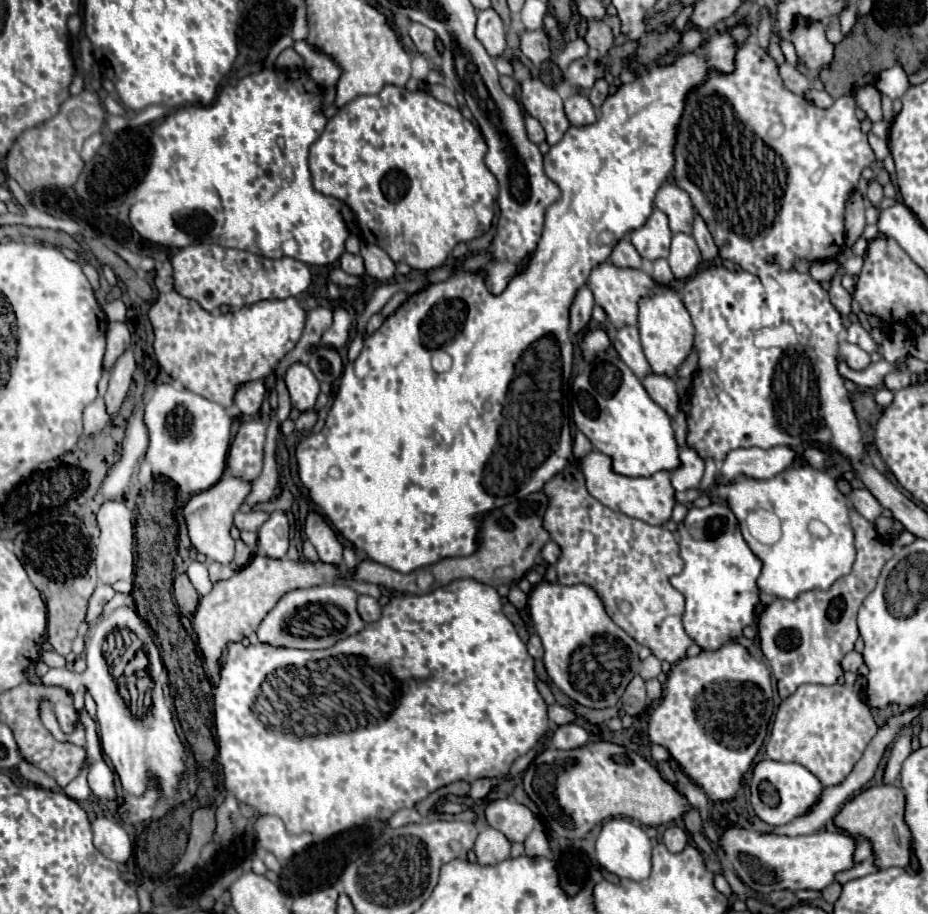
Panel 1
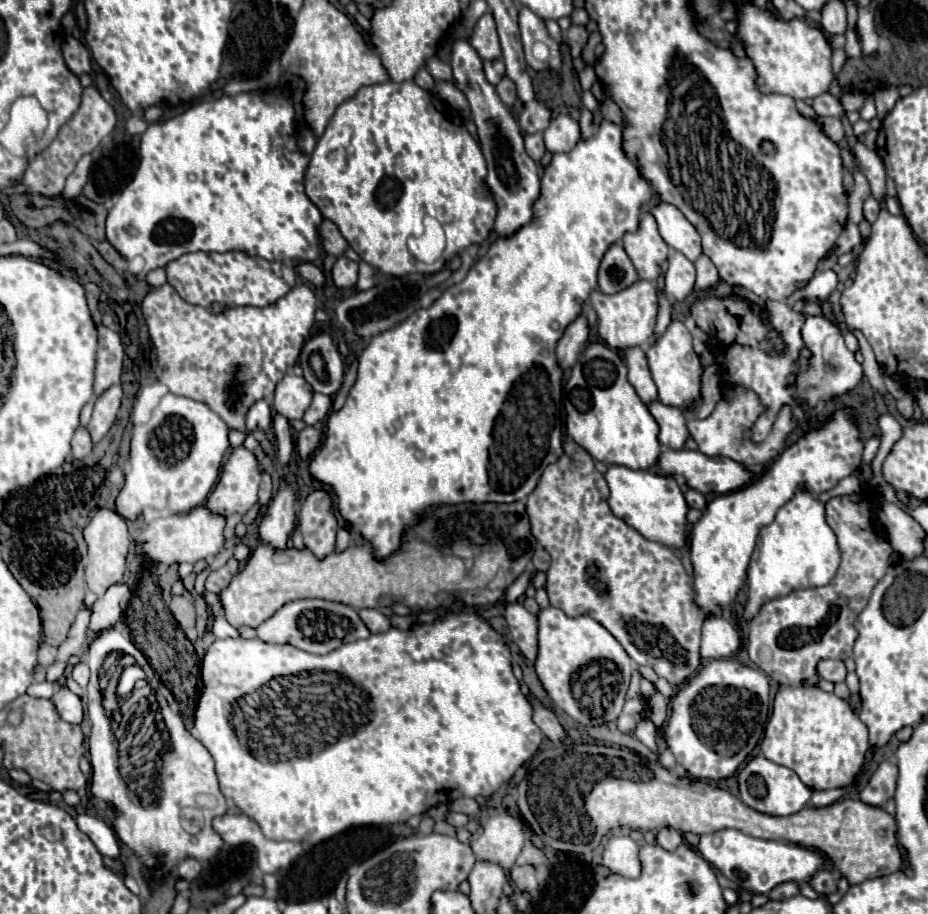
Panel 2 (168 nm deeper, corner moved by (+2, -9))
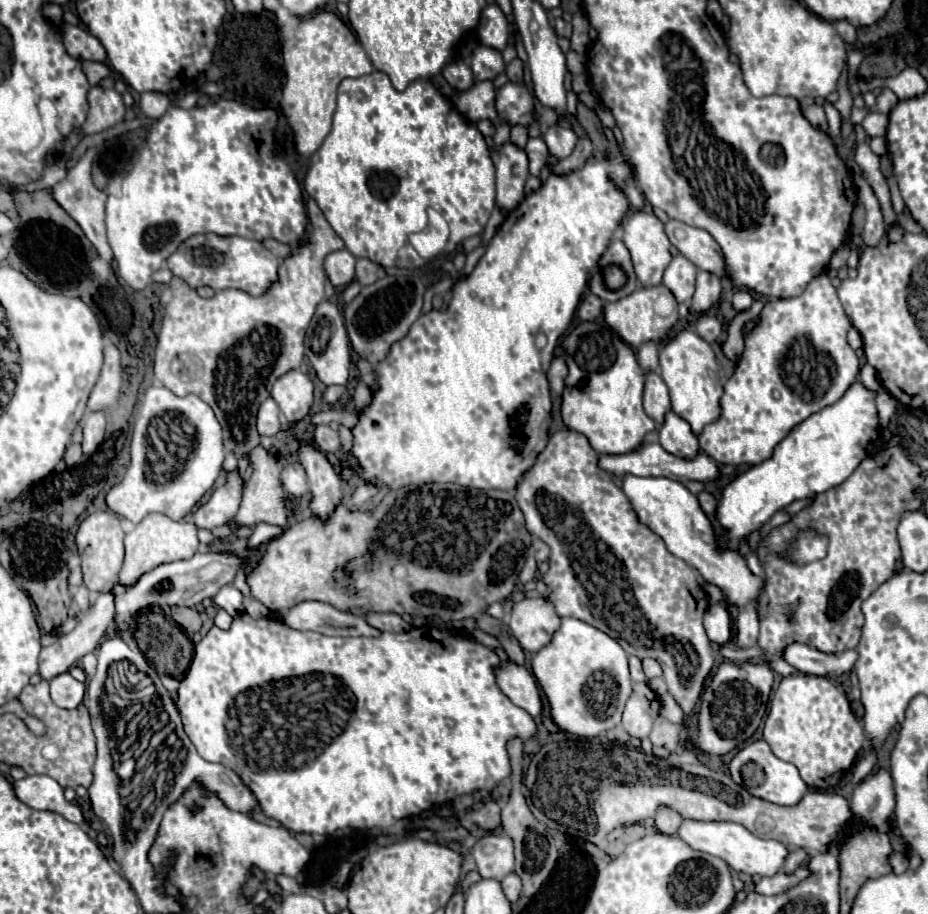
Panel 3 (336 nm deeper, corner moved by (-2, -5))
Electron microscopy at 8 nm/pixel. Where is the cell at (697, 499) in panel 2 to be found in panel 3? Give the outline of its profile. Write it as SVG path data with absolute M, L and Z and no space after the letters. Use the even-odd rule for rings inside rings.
M700 492L698 494L698 502L700 502L700 506L702 506L702 510L714 520L716 518L716 508L718 508L718 500L710 494L710 492Z

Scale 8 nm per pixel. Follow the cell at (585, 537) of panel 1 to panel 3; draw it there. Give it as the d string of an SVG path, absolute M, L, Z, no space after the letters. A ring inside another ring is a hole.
M554 432L544 452L540 452L540 456L536 458L536 464L520 478L514 496L520 510L524 512L528 532L550 546L550 568L544 574L544 582L548 586L548 598L556 606L556 612L560 616L572 616L584 620L586 624L592 624L594 628L600 628L600 632L612 636L626 654L638 658L654 658L660 662L668 692L674 696L676 704L684 712L678 752L692 750L688 734L690 728L686 722L692 718L704 690L704 682L714 666L712 642L708 640L702 626L708 600L704 590L700 590L700 586L696 584L696 572L684 560L670 554L664 540L656 532L638 522L636 512L628 504L628 498L612 482L610 474L598 468L598 454L588 444L588 438L578 432ZM618 560L622 560L626 568L628 588L618 588Z

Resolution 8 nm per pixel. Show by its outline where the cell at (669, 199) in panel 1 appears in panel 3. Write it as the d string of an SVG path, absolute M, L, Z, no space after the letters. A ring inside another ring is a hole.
M668 220L666 234L680 254L692 260L692 264L696 264L700 270L712 272L720 276L720 280L728 280L728 276L724 276L724 256L720 256L720 246L708 232L680 220Z

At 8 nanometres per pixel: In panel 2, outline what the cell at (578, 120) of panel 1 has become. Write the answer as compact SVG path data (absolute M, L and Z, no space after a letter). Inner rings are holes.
M568 112L566 114L558 114L548 130L544 132L544 142L546 148L556 154L556 152L570 152L576 142L580 140L580 122L574 120Z

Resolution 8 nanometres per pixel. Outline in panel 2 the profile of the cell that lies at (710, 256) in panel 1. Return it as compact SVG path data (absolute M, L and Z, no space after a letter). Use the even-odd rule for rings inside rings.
M702 254L694 262L694 266L696 266L696 288L698 290L708 290L720 280L720 276L716 272L716 266L712 264L712 260L708 260L706 254Z

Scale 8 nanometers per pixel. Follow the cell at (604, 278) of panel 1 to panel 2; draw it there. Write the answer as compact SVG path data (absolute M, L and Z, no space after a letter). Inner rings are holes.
M638 280L632 288L624 288L624 292L616 292L612 296L604 296L600 290L590 294L590 304L598 314L598 332L600 338L612 350L624 350L630 346L648 344L654 334L656 324L656 286L648 280Z

